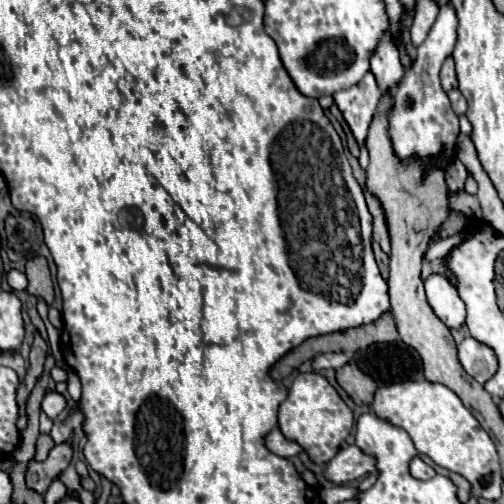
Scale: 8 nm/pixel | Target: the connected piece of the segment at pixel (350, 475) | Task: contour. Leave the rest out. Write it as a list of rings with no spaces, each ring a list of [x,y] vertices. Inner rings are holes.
[[[348,445],[342,447],[330,463],[326,463],[324,477],[336,485],[344,485],[362,479],[374,469],[374,459],[370,455],[362,453],[356,445]]]

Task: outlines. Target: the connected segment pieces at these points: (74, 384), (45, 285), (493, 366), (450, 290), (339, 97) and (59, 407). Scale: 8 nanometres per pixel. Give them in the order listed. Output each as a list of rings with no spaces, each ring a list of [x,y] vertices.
[[[68,369],[68,393],[76,403],[80,399],[80,391],[82,391],[82,385],[80,385],[80,379],[76,377],[76,371]]]
[[[36,257],[30,259],[26,263],[26,277],[28,277],[28,293],[44,297],[46,303],[50,305],[54,299],[54,291],[52,291],[52,279],[50,279],[50,269],[44,257]]]
[[[466,337],[458,345],[458,357],[460,357],[460,363],[466,369],[466,373],[472,375],[478,383],[492,379],[498,369],[496,353],[492,353],[492,349],[488,349],[488,345],[476,341],[474,337]]]
[[[430,275],[424,281],[424,287],[428,303],[438,315],[438,319],[444,321],[444,325],[448,325],[450,331],[460,329],[464,325],[466,307],[464,301],[458,297],[456,289],[452,287],[450,279],[446,275]]]
[[[370,71],[362,77],[360,83],[352,85],[352,89],[342,89],[340,93],[334,93],[334,101],[338,109],[342,111],[360,147],[366,141],[368,127],[370,127],[370,121],[372,121],[372,115],[376,111],[380,97],[382,97],[380,87],[376,85],[376,77],[372,77]]]
[[[50,391],[50,393],[46,393],[46,397],[42,399],[42,411],[44,411],[48,417],[52,417],[52,419],[56,419],[56,417],[66,409],[66,405],[68,405],[68,401],[66,401],[64,395],[60,395],[58,391]]]

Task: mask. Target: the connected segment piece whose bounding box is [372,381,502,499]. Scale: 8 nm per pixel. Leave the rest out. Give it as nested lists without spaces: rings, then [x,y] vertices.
[[[404,381],[386,385],[374,391],[372,409],[380,419],[404,429],[418,453],[428,455],[440,467],[464,475],[472,483],[472,495],[480,499],[500,497],[502,471],[496,447],[474,415],[448,387],[432,381]]]

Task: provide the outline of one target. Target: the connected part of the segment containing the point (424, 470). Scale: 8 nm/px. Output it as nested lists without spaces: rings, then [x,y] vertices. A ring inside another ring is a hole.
[[[414,457],[410,461],[410,475],[416,479],[432,479],[436,475],[436,471],[430,465],[426,465],[420,457]]]

